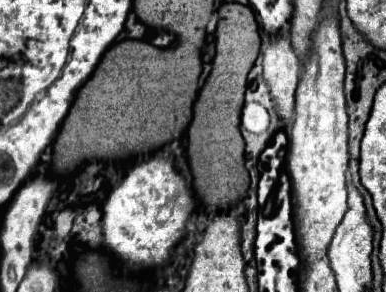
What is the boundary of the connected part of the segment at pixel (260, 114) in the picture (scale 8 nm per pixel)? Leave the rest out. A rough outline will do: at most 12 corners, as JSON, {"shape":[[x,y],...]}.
{"shape":[[245,103],[241,127],[263,133],[269,111],[261,103]]}

